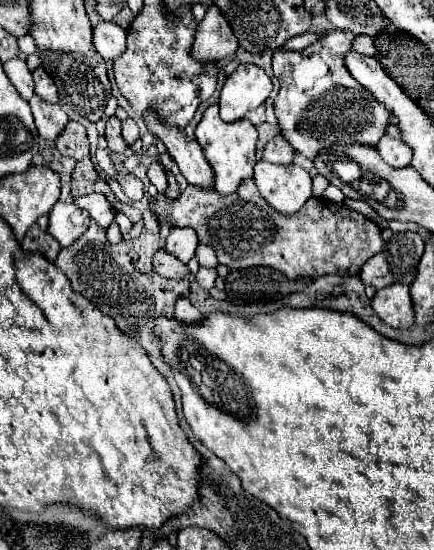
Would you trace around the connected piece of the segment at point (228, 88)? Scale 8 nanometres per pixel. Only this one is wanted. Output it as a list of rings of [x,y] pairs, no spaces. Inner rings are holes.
[[[238,64],[238,68],[226,78],[220,94],[220,118],[224,122],[236,122],[246,112],[256,110],[272,92],[270,76],[254,64]]]

